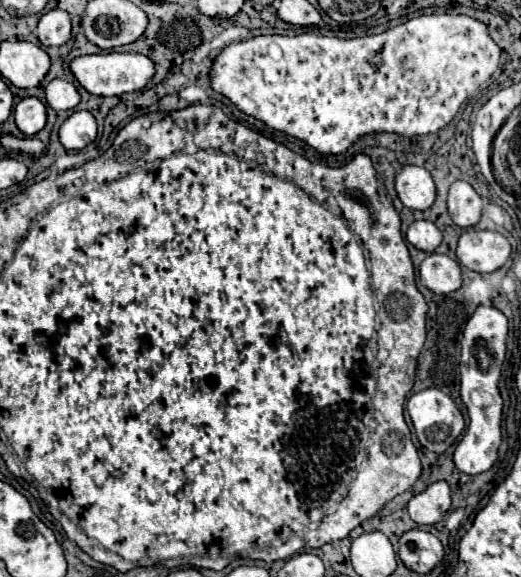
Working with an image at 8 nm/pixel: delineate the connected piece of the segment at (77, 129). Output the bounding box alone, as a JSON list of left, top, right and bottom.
[59,112,97,150]

